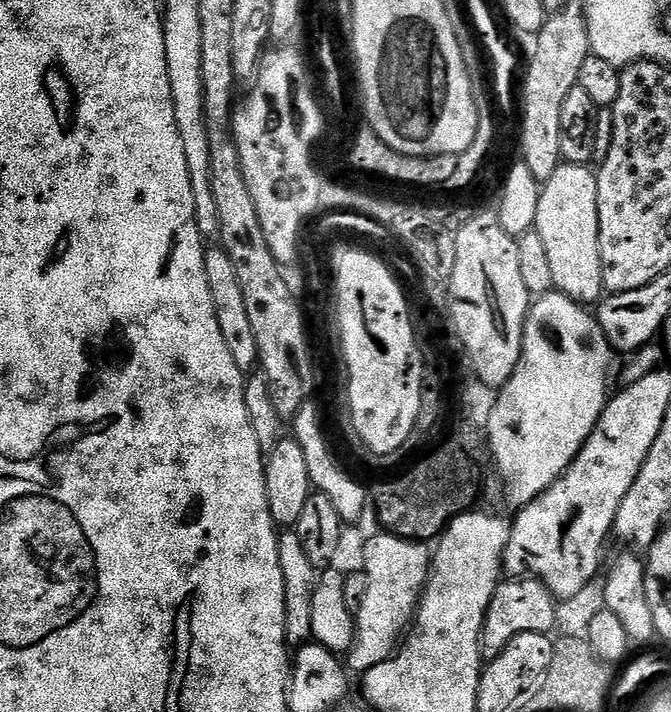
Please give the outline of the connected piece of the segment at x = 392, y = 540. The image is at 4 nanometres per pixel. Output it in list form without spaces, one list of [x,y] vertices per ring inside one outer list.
[[[381,535],[370,537],[364,544],[364,597],[354,612],[356,636],[346,653],[346,668],[352,674],[369,672],[374,666],[392,659],[406,629],[413,623],[432,563],[427,543]]]

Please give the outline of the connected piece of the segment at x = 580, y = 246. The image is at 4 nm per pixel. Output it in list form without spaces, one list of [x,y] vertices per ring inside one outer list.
[[[563,162],[558,166],[558,170],[554,170],[554,174],[550,174],[550,178],[543,181],[540,197],[538,198],[538,218],[536,219],[535,232],[542,238],[542,243],[546,246],[546,254],[550,261],[550,271],[553,274],[553,289],[561,292],[563,296],[569,296],[570,299],[578,304],[592,306],[597,303],[605,295],[606,289],[604,279],[602,278],[602,254],[600,253],[600,235],[598,234],[598,182],[596,181],[596,172],[591,167],[583,164],[565,164]]]

